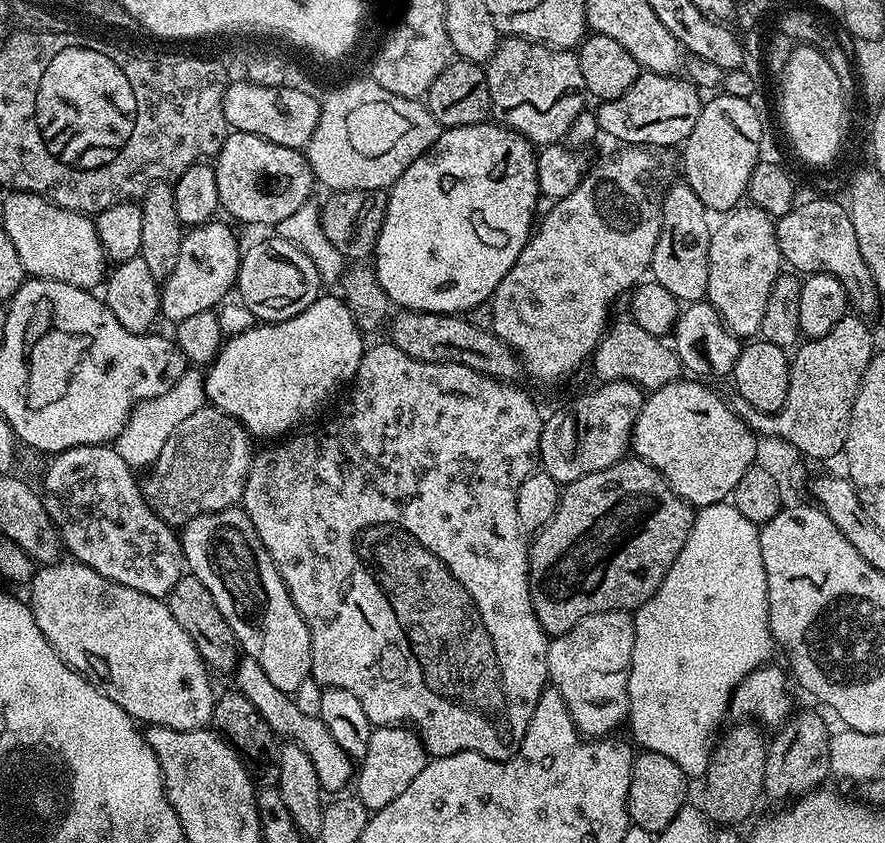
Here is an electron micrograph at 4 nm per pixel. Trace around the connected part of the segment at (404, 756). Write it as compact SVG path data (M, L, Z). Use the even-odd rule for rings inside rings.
M373 727L366 754L354 776L355 795L368 807L369 813L382 810L390 806L390 802L394 802L394 798L398 798L398 794L402 794L402 790L414 782L414 778L418 778L425 763L424 743L411 727Z

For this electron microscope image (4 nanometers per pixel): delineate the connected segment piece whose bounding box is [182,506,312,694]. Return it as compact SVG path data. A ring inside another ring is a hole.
M233 506L194 518L183 525L182 543L187 571L210 590L243 655L254 658L262 666L266 678L278 686L281 694L296 692L312 670L310 630L292 605L286 582L282 582L243 507Z

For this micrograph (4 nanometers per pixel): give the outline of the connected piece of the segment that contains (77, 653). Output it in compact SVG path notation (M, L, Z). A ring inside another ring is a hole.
M64 558L55 564L45 564L37 567L32 574L31 588L32 600L30 599L30 607L34 614L34 622L38 622L38 630L42 630L46 642L50 642L50 646L54 646L56 653L75 672L81 672L103 696L110 698L110 702L122 706L122 710L126 710L126 714L131 716L133 720L144 726L157 724L163 728L173 728L174 730L198 730L199 728L208 728L211 725L212 707L215 706L217 697L212 696L212 680L208 677L210 668L200 656L190 634L178 624L177 619L168 609L167 603L161 597L142 594L138 590L130 590L130 586L116 584L110 578L98 574L98 570L94 570L85 564L78 564L71 558Z

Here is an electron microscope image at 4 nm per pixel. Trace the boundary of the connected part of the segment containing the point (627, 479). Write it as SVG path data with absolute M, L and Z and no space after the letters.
M625 458L614 466L610 466L605 472L586 474L574 482L563 485L558 510L554 510L554 518L550 518L550 522L542 525L531 537L528 550L530 598L534 606L534 614L542 626L542 630L547 632L549 637L555 638L566 634L574 626L578 626L578 622L582 622L587 616L603 612L632 612L642 607L656 593L658 586L662 586L662 578L666 578L670 566L674 566L674 558L678 558L678 554L682 554L682 546L686 546L686 538L692 529L693 515L692 505L687 504L678 494L674 494L674 490L668 485L663 474L639 458Z

